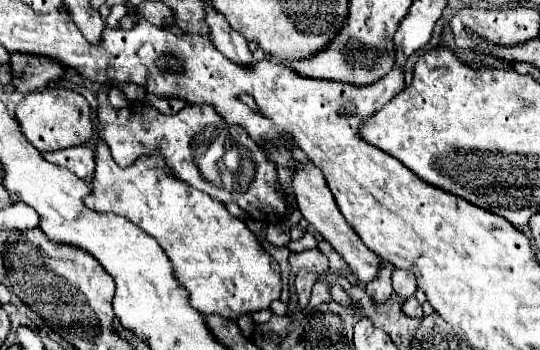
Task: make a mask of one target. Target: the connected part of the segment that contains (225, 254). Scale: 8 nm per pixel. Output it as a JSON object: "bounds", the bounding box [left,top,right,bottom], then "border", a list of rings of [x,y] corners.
{"bounds":[85,138,281,320],"border":[[[97,138],[93,192],[85,196],[85,206],[125,216],[151,234],[173,262],[175,278],[189,294],[189,306],[201,314],[221,314],[237,320],[239,314],[269,308],[281,294],[279,264],[265,252],[245,222],[231,216],[223,202],[175,178],[157,152],[121,168],[111,158],[109,146]]]}

